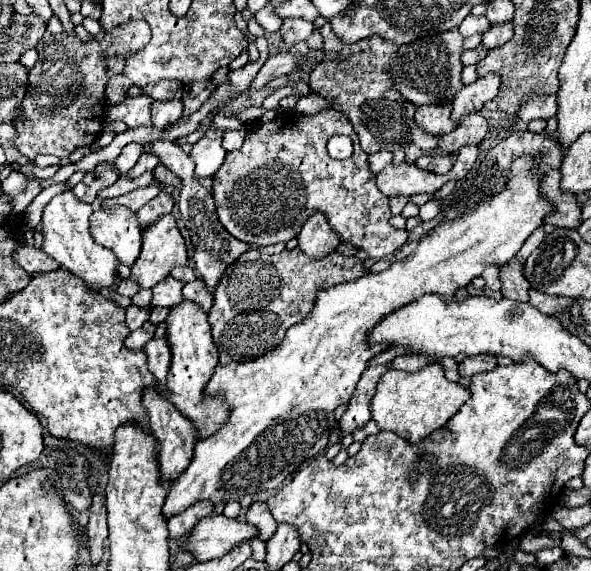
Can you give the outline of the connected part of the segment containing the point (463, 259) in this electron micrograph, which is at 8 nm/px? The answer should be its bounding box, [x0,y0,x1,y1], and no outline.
[163,156,553,518]

